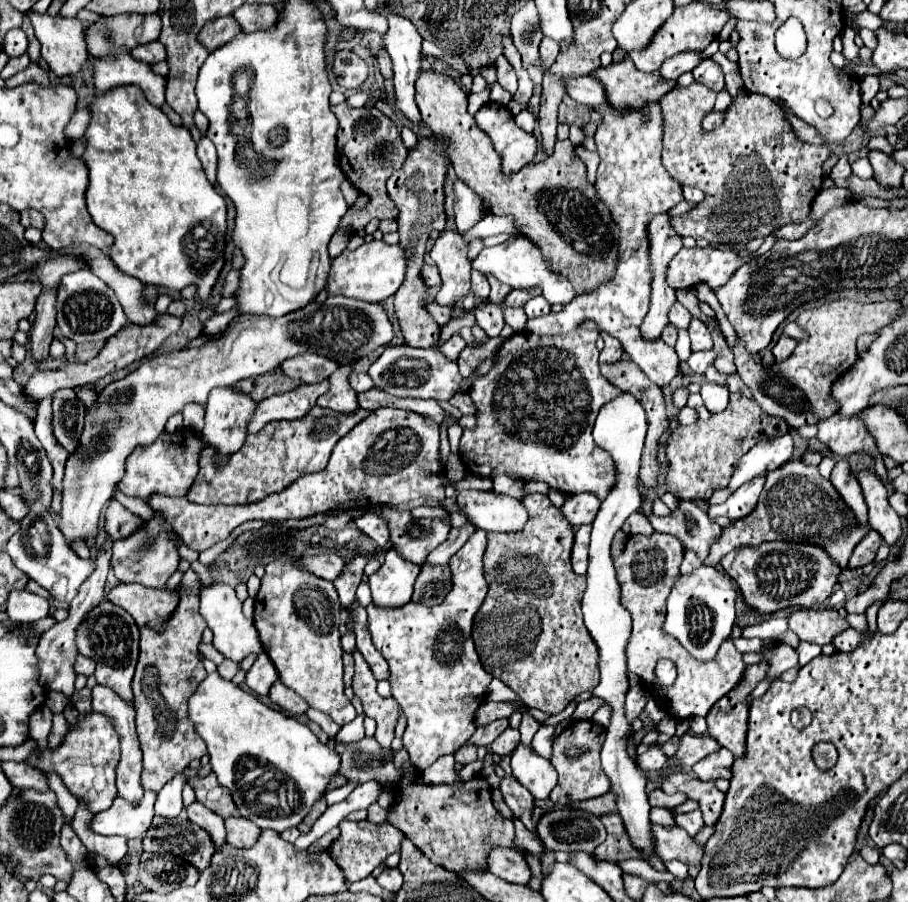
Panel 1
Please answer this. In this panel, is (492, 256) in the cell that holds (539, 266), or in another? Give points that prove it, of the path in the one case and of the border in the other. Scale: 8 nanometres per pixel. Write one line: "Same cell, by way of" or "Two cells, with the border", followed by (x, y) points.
Same cell, by way of (516, 262)

